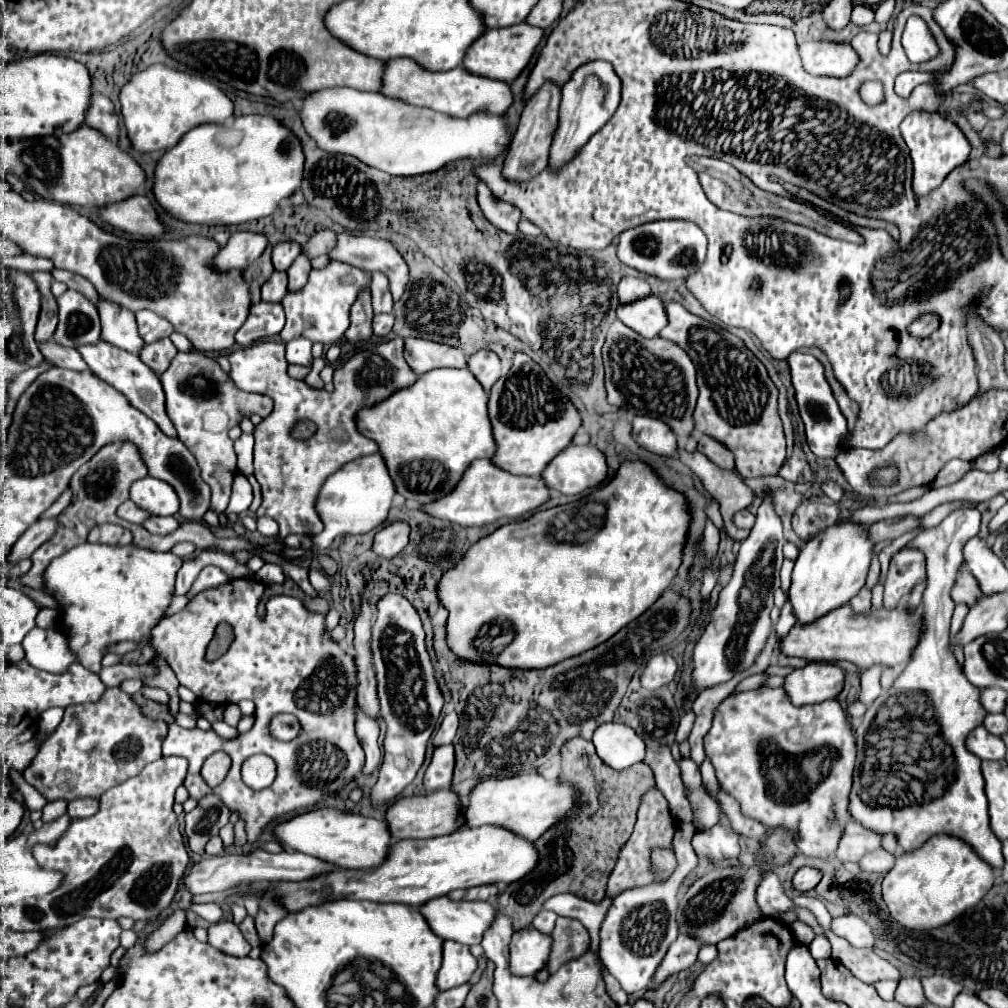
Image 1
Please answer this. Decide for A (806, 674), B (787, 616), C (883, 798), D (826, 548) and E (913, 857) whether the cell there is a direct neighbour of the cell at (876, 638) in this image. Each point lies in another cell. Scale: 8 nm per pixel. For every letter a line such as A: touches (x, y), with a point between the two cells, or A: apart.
A: touches (822, 661)
B: touches (788, 631)
C: touches (916, 642)
D: touches (823, 615)
E: apart

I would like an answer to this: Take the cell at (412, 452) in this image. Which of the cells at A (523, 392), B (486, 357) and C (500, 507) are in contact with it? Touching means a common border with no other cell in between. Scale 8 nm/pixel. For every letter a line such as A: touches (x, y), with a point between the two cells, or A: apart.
A: touches (491, 425)
B: touches (478, 382)
C: touches (456, 482)

